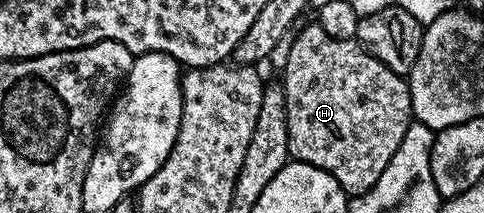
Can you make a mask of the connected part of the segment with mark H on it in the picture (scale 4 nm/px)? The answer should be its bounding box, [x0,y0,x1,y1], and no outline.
[283,21,414,197]

